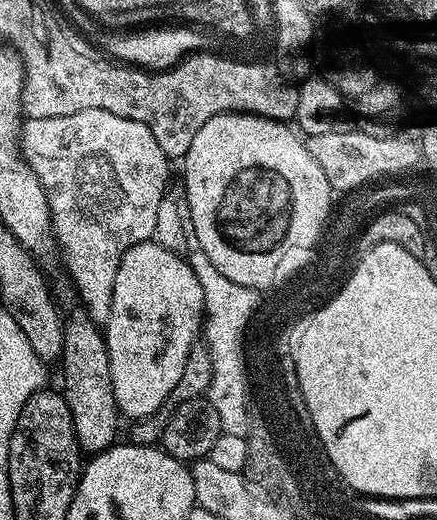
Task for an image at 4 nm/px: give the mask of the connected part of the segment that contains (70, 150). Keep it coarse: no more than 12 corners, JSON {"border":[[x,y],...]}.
{"border":[[99,108],[25,118],[21,157],[103,324],[170,159]]}

